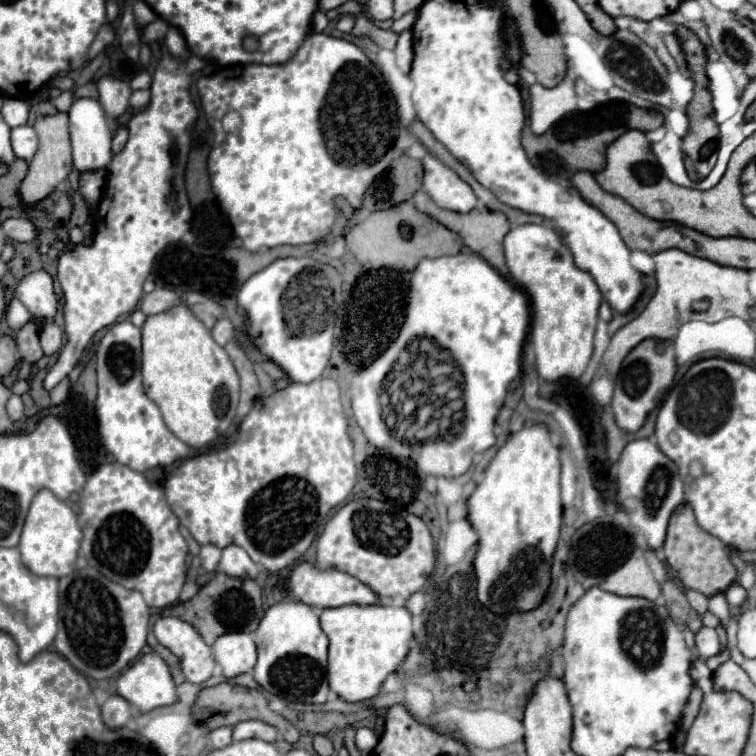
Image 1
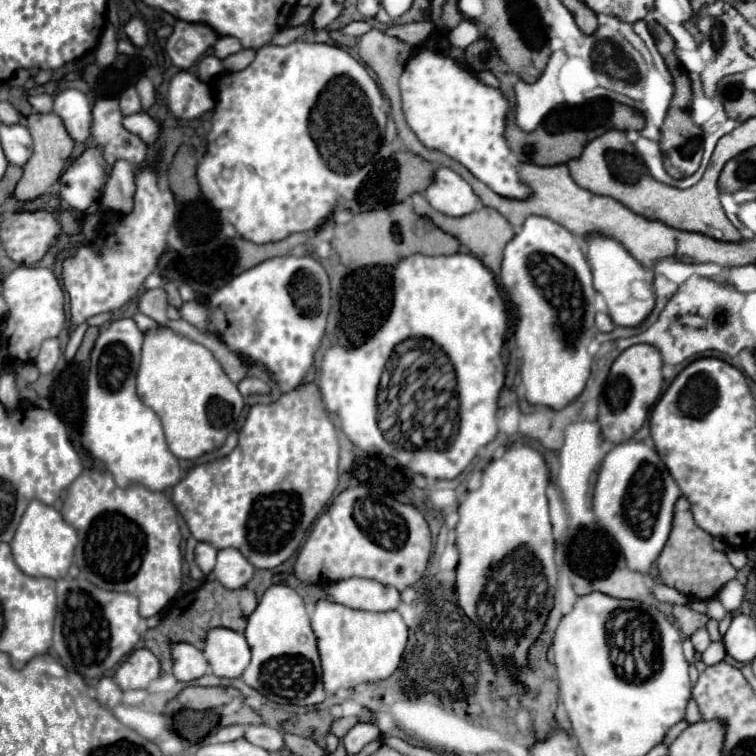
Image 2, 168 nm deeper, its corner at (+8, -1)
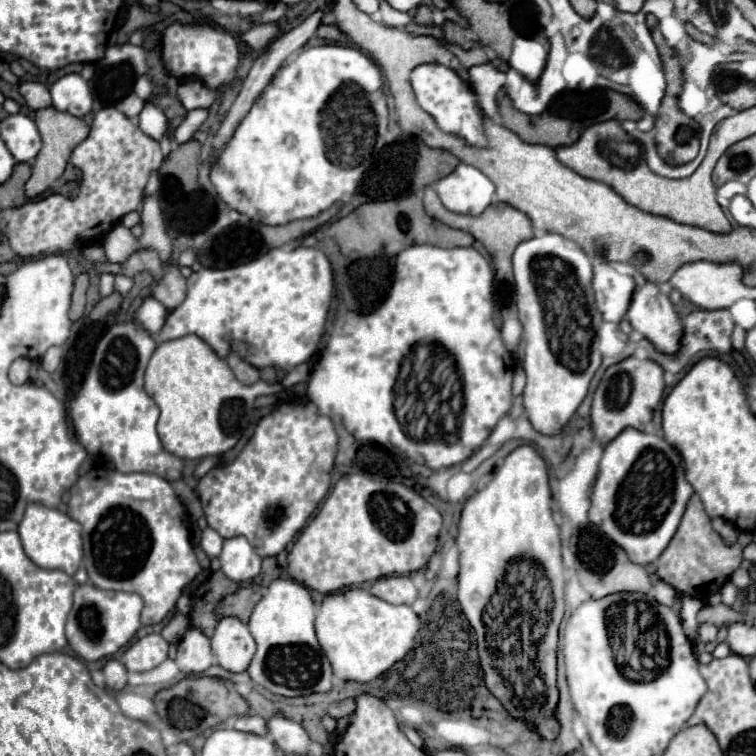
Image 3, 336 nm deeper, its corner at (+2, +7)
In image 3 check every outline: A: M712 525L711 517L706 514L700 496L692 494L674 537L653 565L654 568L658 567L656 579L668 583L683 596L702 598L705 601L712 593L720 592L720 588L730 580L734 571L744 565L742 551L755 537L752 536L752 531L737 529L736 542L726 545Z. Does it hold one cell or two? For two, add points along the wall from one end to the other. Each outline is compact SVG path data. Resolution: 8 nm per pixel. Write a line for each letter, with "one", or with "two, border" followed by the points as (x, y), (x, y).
A: one

